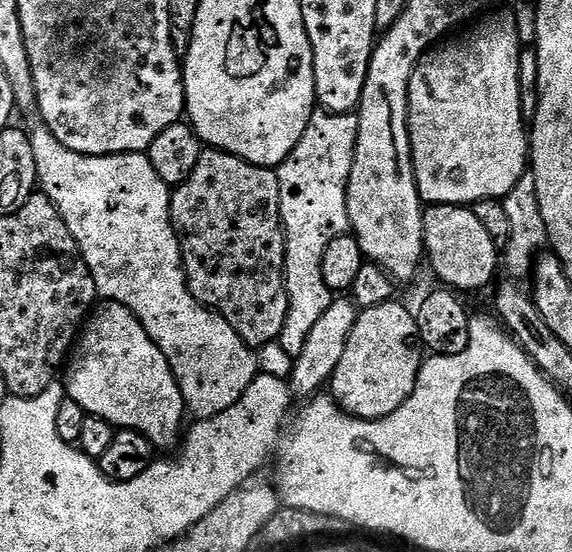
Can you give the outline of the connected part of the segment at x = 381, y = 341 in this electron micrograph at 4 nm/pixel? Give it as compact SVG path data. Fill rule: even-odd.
M380 302L365 307L361 311L364 313L352 320L346 333L330 385L335 403L349 416L362 420L379 417L387 413L401 395L400 383L408 368L408 339L413 339L414 329L408 319L407 307L403 303L392 303Z

